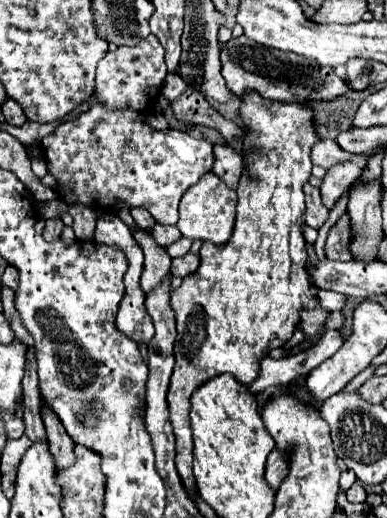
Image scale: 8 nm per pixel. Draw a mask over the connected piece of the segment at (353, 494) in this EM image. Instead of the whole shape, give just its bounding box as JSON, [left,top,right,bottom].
[347,482,367,502]

